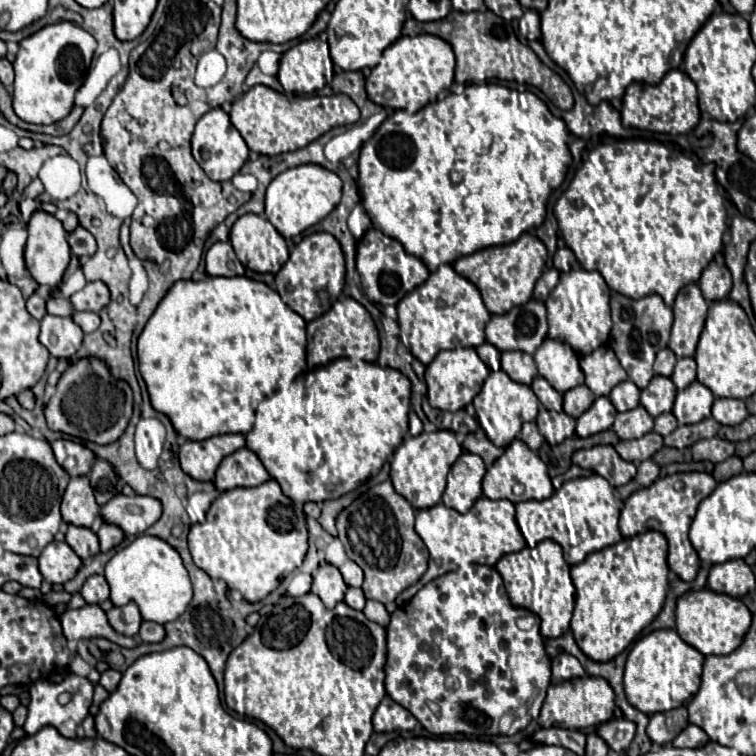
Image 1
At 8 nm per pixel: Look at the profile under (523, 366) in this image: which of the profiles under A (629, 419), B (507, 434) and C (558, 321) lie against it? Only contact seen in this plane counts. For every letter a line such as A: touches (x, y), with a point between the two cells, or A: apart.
A: apart
B: touches (512, 378)
C: apart

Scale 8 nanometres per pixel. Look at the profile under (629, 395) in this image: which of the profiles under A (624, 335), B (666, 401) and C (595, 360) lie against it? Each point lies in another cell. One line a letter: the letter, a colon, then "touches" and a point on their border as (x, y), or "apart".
A: touches (633, 383)
B: touches (639, 396)
C: touches (615, 385)

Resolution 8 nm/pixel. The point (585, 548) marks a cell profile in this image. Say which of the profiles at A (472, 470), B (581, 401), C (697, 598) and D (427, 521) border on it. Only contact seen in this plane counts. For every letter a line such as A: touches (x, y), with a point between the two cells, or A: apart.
A: apart
B: apart
C: apart
D: touches (518, 525)

